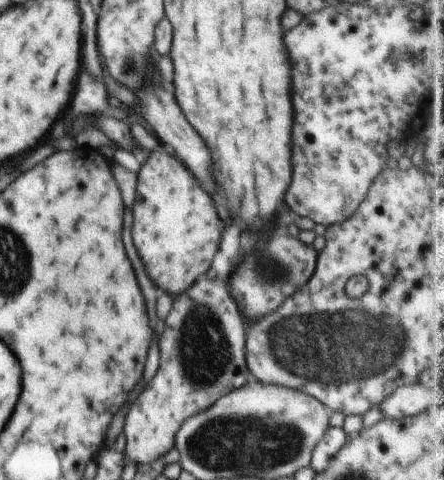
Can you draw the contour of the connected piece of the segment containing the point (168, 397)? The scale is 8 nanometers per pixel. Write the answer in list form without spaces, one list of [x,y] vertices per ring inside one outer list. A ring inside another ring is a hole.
[[[207,275],[198,277],[185,293],[173,300],[173,305],[164,319],[165,327],[158,342],[160,349],[159,369],[149,381],[139,397],[132,401],[125,417],[125,451],[126,458],[136,464],[153,463],[175,447],[175,435],[181,425],[198,413],[207,411],[223,395],[247,383],[246,332],[243,327],[243,315],[233,297],[227,291],[227,281],[215,281]]]

